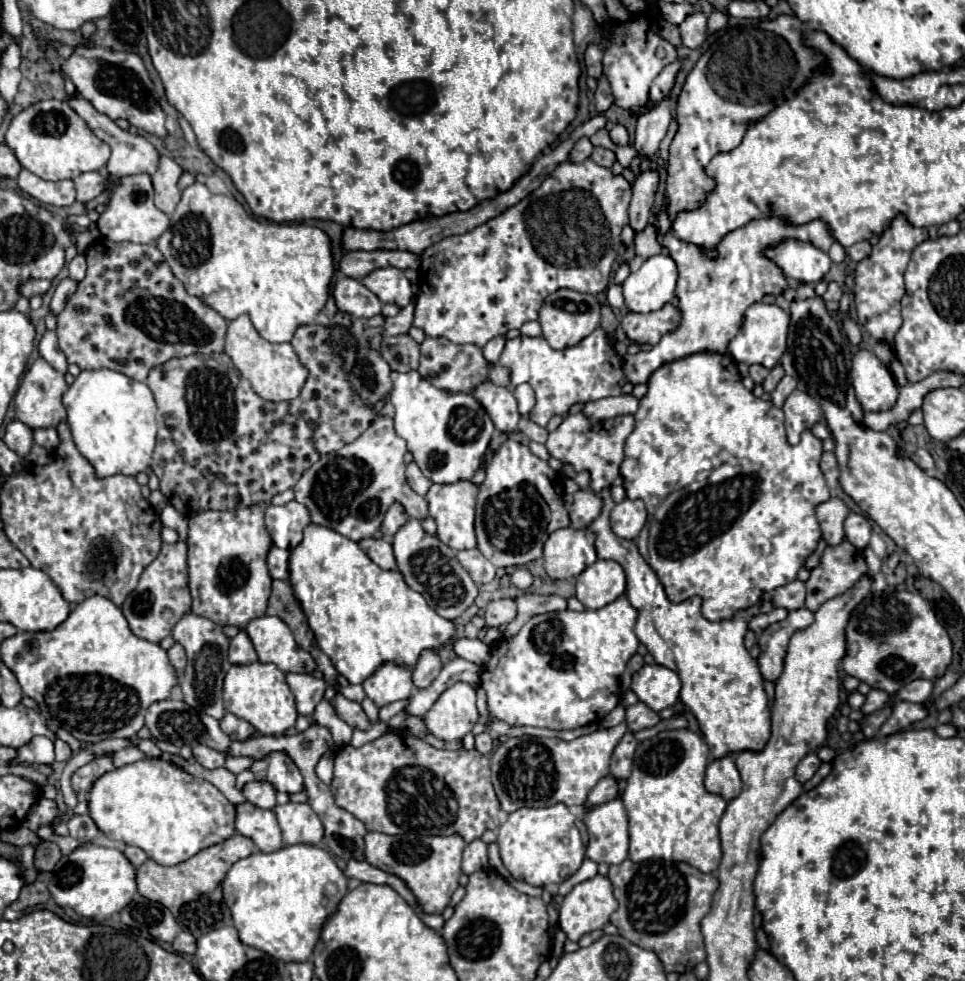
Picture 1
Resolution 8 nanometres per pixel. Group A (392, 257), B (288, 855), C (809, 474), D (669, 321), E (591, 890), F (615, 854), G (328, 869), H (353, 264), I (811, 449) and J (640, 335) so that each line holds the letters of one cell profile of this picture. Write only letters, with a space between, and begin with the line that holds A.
A H
B G
C I
D J
E
F

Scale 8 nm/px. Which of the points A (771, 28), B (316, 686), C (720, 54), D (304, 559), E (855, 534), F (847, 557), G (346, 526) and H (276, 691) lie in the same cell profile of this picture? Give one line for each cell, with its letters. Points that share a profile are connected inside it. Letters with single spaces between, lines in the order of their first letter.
A C
B
D
E
F
G
H

